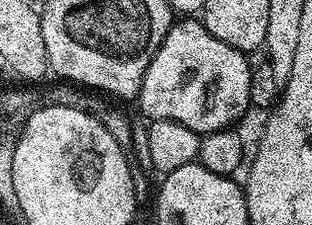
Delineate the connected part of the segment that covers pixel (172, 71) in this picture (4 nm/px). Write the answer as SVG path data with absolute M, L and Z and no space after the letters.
M185 16L180 20L174 21L173 27L167 32L167 36L159 44L159 48L155 52L155 56L151 60L151 64L147 64L147 72L143 76L143 84L139 95L139 103L141 102L141 110L146 114L146 119L156 120L175 120L179 124L184 124L186 128L191 128L196 134L210 134L216 130L230 129L245 114L245 109L250 109L251 103L249 93L251 92L251 62L248 62L246 55L242 51L231 48L231 44L223 44L223 40L215 40L215 36L211 36L211 32L207 32L204 22L193 16Z

